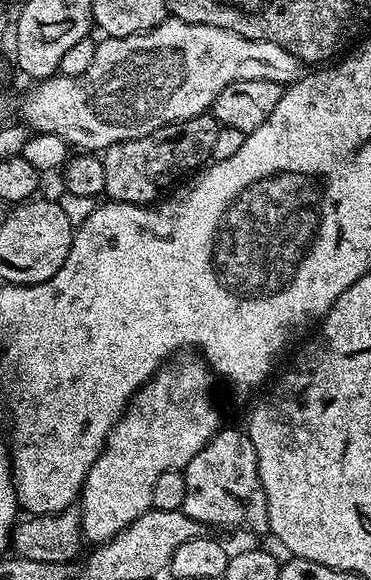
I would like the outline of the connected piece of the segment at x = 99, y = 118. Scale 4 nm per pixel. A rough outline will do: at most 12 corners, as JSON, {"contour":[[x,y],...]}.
{"contour":[[170,16],[109,36],[20,116],[103,150],[203,115],[234,81],[287,86],[277,43]]}

